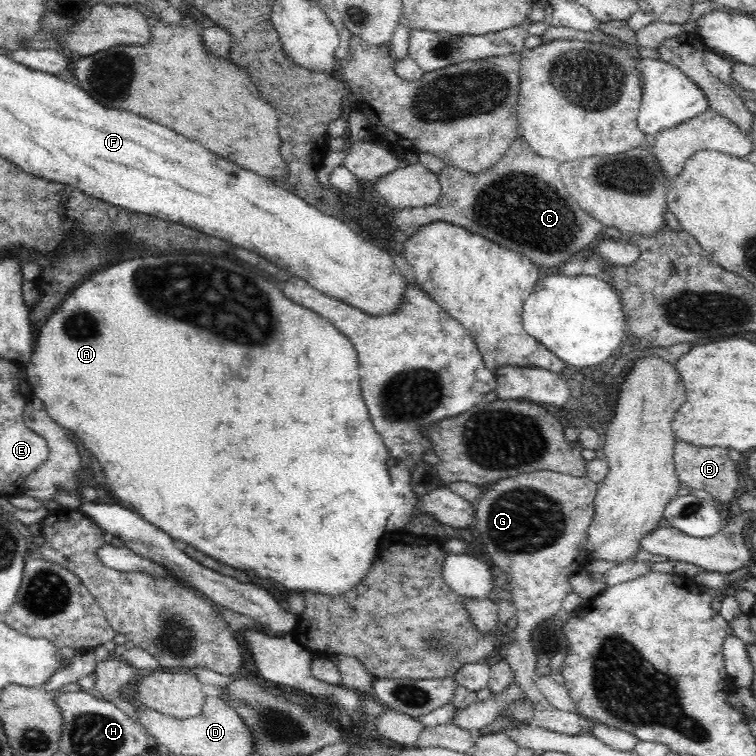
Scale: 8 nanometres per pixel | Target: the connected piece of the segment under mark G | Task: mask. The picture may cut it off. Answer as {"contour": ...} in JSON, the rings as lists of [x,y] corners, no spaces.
{"contour":[[[549,470],[532,471],[515,477],[508,477],[496,481],[485,489],[481,497],[475,502],[477,512],[477,528],[482,536],[484,550],[488,552],[488,558],[492,566],[498,572],[506,574],[510,581],[508,588],[513,595],[511,601],[516,608],[518,626],[509,635],[514,639],[507,648],[506,661],[514,671],[515,682],[520,685],[526,696],[526,701],[534,710],[533,722],[541,727],[554,732],[575,735],[582,730],[580,720],[582,716],[577,713],[560,711],[536,688],[537,656],[532,649],[532,633],[535,628],[543,624],[549,618],[553,618],[560,609],[566,597],[573,592],[570,585],[570,576],[576,575],[584,569],[584,563],[576,566],[574,562],[580,556],[580,550],[588,546],[588,528],[592,524],[592,518],[596,514],[594,502],[599,483],[590,480],[587,476],[572,476],[561,472]]]}

